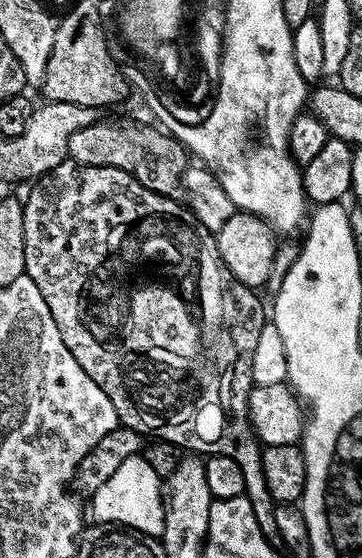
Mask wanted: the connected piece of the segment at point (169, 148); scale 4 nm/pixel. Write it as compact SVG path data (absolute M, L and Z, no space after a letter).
M96 119L95 123L77 130L77 134L73 134L69 138L67 154L76 164L125 170L125 174L129 174L134 180L141 182L141 186L145 186L162 196L170 197L176 195L175 191L177 193L180 191L183 182L183 171L189 166L189 153L187 149L170 132L166 130L158 132L157 129L150 128L147 124L134 124L131 120Z

